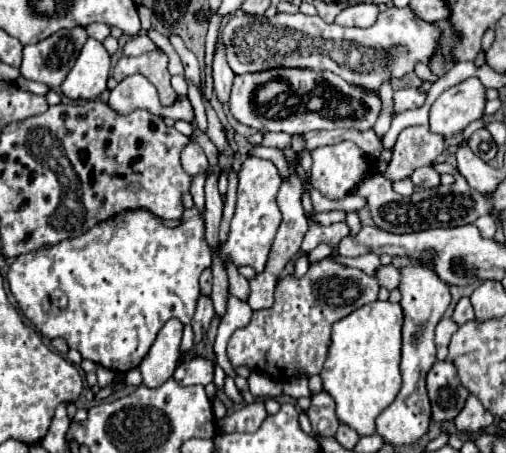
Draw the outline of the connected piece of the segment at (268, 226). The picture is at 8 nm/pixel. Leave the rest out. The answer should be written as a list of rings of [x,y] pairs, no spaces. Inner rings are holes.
[[[247,158],[239,170],[239,190],[237,206],[231,220],[231,230],[227,242],[221,246],[223,260],[229,256],[235,266],[251,266],[255,272],[261,272],[275,238],[277,226],[281,222],[281,212],[277,208],[275,196],[281,186],[281,178],[275,172],[275,164],[261,158]]]

